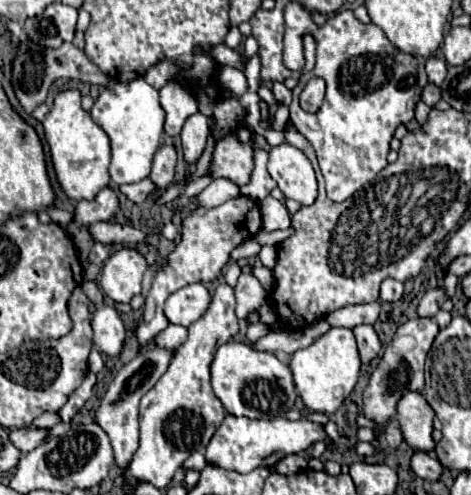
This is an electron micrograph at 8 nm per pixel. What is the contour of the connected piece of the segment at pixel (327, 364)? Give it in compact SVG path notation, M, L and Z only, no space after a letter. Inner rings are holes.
M331 327L325 335L317 337L309 347L295 351L289 361L289 369L293 373L293 381L299 397L311 411L325 413L325 415L335 413L343 405L345 397L349 397L349 393L357 383L359 367L361 367L361 359L359 359L357 343L353 339L353 331L341 327Z

